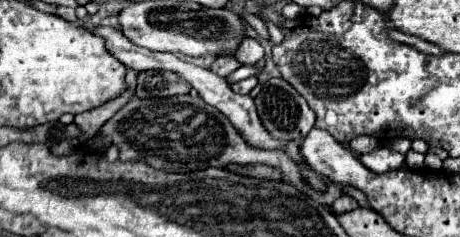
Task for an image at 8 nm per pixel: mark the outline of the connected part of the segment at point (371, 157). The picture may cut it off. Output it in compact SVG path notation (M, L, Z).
M387 147L365 153L359 159L367 169L371 169L375 173L387 173L391 169L399 169L405 163L405 155L401 155L401 153L393 151L393 149L387 149Z

